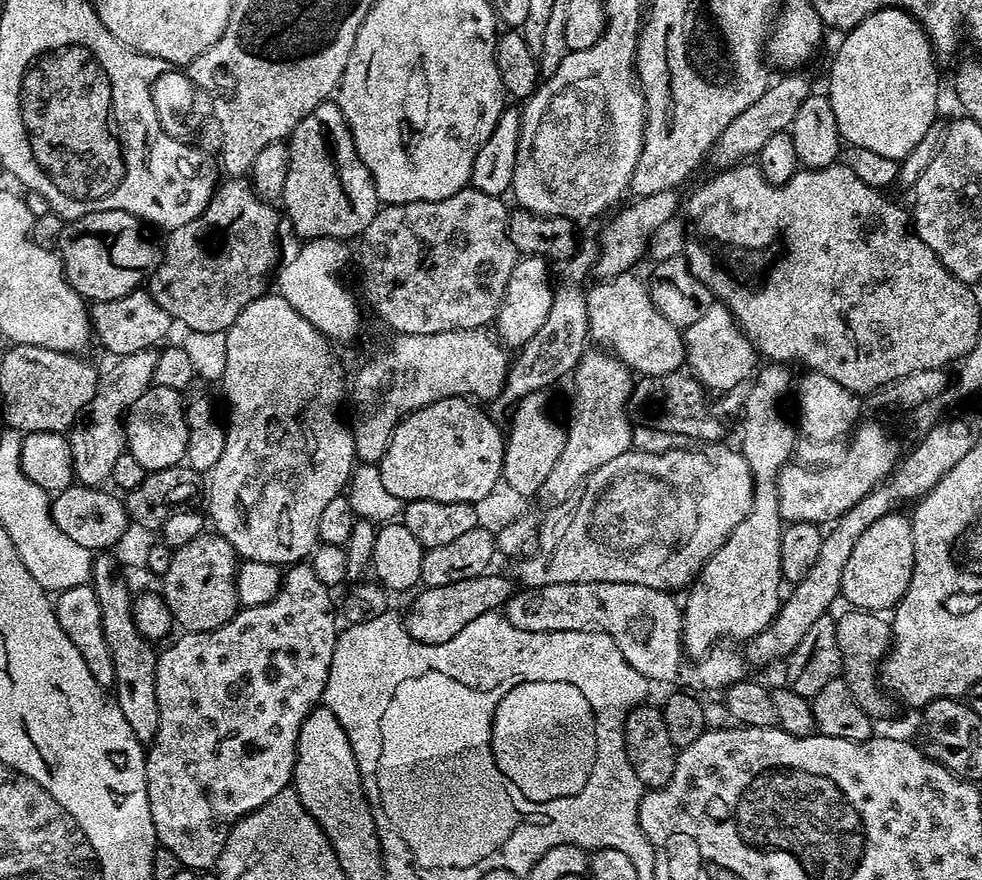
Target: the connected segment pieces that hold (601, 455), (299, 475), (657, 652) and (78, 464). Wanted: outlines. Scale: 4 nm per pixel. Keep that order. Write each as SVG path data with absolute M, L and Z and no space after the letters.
M604 350L596 351L600 352L585 351L570 376L573 384L572 413L566 419L564 449L562 454L558 454L558 462L554 462L554 470L550 470L546 482L542 482L539 499L566 499L572 491L573 495L583 485L591 472L598 470L598 466L606 466L606 462L618 458L618 454L633 447L634 424L630 419L629 404L634 387L634 373L616 359L615 355Z
M265 294L260 296L254 302L250 302L242 310L242 314L238 314L238 318L231 324L226 336L226 366L224 377L222 379L222 386L224 386L224 400L228 403L228 424L226 420L226 450L222 450L222 458L218 458L218 462L212 467L212 471L206 480L206 488L208 484L208 508L206 507L207 515L210 517L210 524L213 529L221 536L226 538L226 542L230 542L230 546L235 550L237 557L244 560L253 560L254 562L270 562L271 564L279 564L281 566L291 566L307 561L311 557L314 549L317 547L320 535L318 534L318 518L329 503L330 498L341 495L347 489L349 476L352 475L354 465L357 463L356 459L356 443L352 437L352 429L346 423L340 421L340 416L336 413L336 407L340 404L340 399L345 399L346 396L346 376L344 380L344 368L340 365L340 360L336 357L337 349L334 347L333 341L328 337L323 336L314 325L312 325L306 318L302 318L302 314L298 314L298 310L294 310L294 306L290 306L290 302L286 302L286 298L279 294Z
M562 582L513 591L502 605L502 615L518 630L591 630L610 634L626 662L649 682L676 683L688 690L727 690L731 684L745 679L746 660L732 649L735 647L717 646L695 662L686 659L684 613L676 598L671 592L630 582Z
M153 347L113 359L111 361L112 369L99 377L96 393L86 409L88 421L84 425L81 423L70 436L72 465L76 471L75 479L86 485L87 488L107 485L111 481L114 462L117 461L119 455L126 452L128 410L134 402L138 402L138 398L142 398L144 391L151 388L154 383L156 353L157 349Z

